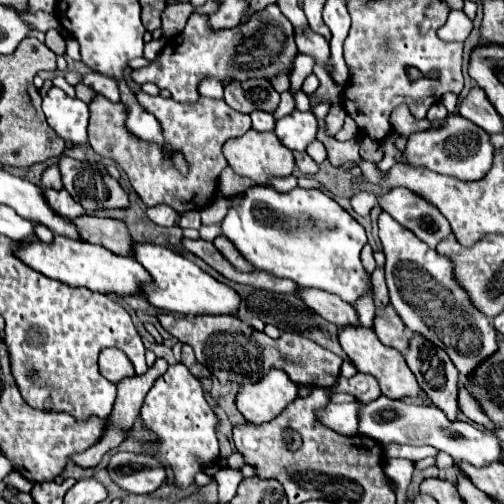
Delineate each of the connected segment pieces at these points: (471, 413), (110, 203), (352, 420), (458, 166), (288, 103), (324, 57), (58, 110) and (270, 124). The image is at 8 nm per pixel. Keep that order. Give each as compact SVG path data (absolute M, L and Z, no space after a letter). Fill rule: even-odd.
M460 383L460 411L468 417L468 419L472 419L474 423L478 423L478 425L482 425L482 427L486 427L486 429L494 429L494 423L480 411L480 407L478 407L478 403L472 399L472 395L468 395L466 391L464 391L464 385Z
M60 157L58 167L62 173L64 189L80 205L84 205L88 213L108 207L128 207L128 195L100 163Z
M360 401L336 405L328 403L324 411L318 411L318 417L324 425L332 427L334 431L340 431L342 435L356 435L358 433L358 413L360 413Z
M450 115L448 121L442 125L442 129L412 133L408 137L408 143L402 155L410 163L410 167L426 167L434 173L450 175L460 181L478 181L492 167L494 147L490 145L490 137L484 129L476 127L472 121L460 115Z
M284 91L284 93L282 93L282 101L280 101L278 109L274 111L274 117L276 117L276 119L282 119L282 117L290 115L294 109L296 109L296 103L294 103L292 93L290 93L290 91Z
M294 29L294 35L296 35L298 51L314 57L316 65L320 65L320 67L326 69L326 65L330 61L330 45L328 45L328 41L322 35L318 35L318 33L310 31L310 29L308 31Z
M53 86L48 95L42 99L42 109L46 115L48 125L66 141L72 141L76 147L86 147L88 145L88 119L90 119L90 109L88 105L78 98L71 98L60 88Z
M252 111L250 117L252 117L252 129L256 129L256 131L274 131L274 127L276 127L276 119L270 113Z

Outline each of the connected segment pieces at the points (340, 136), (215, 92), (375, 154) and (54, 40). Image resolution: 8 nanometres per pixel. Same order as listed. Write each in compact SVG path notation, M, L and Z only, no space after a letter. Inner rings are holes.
M346 115L344 127L336 133L336 139L338 141L350 141L350 139L356 139L356 137L358 137L358 125L350 115Z
M214 77L204 79L204 81L200 83L198 91L200 91L200 95L202 95L202 97L210 97L210 99L222 99L222 83L220 83L218 79L214 79Z
M362 135L362 157L372 163L380 163L384 159L384 151L380 149L378 141L370 139L368 135Z
M56 29L46 31L46 45L48 45L56 55L64 55L64 49L66 49L66 45L64 45L64 37L62 37Z

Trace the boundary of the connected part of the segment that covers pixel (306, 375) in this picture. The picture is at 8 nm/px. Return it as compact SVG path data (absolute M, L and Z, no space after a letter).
M162 313L158 315L158 321L172 337L178 337L182 343L188 343L194 349L196 359L204 367L208 367L222 385L258 383L274 367L288 367L290 379L296 385L306 385L306 387L310 385L310 387L330 389L340 375L342 359L332 351L320 347L318 343L312 343L310 339L292 333L284 333L282 339L276 341L232 315L204 315L200 319L192 319L192 317L174 317L170 313Z

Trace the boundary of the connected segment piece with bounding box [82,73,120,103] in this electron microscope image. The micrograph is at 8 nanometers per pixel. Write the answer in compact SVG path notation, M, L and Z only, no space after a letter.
M88 73L88 75L82 77L82 83L88 85L90 89L94 89L96 93L104 95L106 99L114 101L114 103L120 101L120 91L118 91L118 87L116 87L116 81L110 79L110 77L104 77L104 75L100 75L100 73Z

